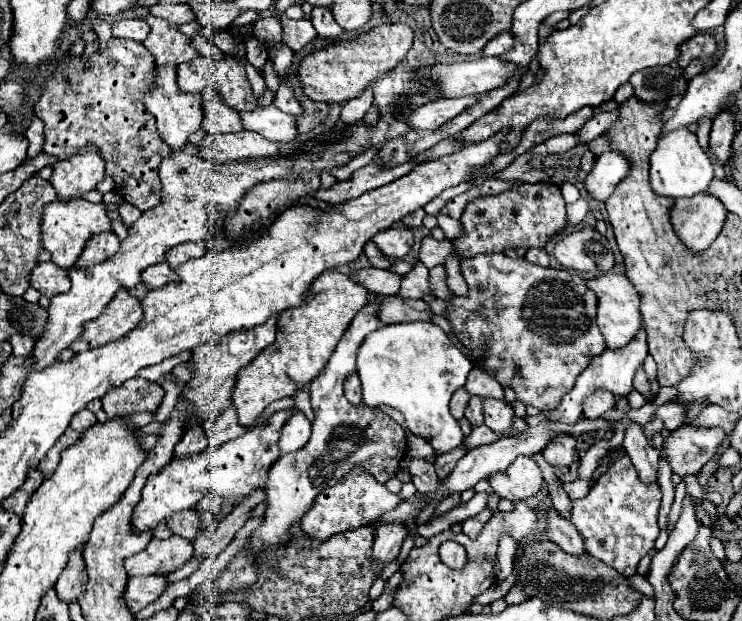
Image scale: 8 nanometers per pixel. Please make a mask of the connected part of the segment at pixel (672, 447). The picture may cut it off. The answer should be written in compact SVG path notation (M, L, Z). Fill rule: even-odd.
M682 425L672 431L662 445L662 457L672 467L672 473L686 477L696 475L724 443L726 433L720 427L692 427Z

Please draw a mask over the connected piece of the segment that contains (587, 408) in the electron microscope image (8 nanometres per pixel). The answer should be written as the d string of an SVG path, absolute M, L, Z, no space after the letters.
M598 389L596 393L588 395L584 399L584 417L586 419L598 419L602 413L614 409L614 395L612 393L604 393L602 389Z

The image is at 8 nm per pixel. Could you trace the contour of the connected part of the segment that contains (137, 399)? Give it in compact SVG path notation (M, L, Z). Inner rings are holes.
M134 377L120 387L112 389L102 399L102 409L108 415L108 419L114 419L128 413L154 412L160 407L162 399L164 399L164 389L160 385Z

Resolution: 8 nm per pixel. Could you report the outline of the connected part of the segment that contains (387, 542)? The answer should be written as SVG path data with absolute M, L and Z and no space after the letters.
M398 521L376 525L376 539L374 539L376 559L382 565L386 565L386 561L390 563L394 557L398 557L404 537L406 537L406 527Z

